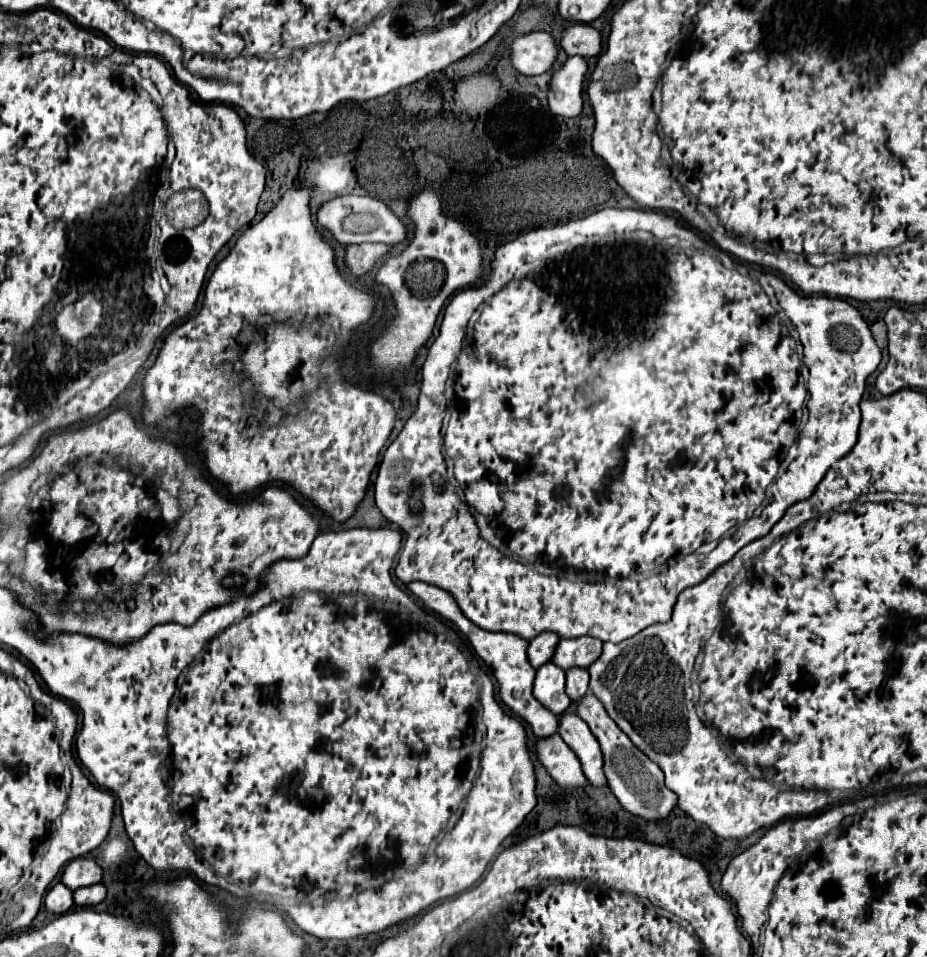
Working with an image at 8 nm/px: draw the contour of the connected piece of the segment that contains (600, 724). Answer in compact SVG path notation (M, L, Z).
M585 695L577 701L577 715L589 725L591 733L597 737L597 741L601 745L603 771L605 771L607 783L609 783L613 795L619 799L619 803L629 813L635 813L649 821L667 817L671 813L671 809L675 807L675 795L665 787L663 771L655 763L647 761L647 755L643 755L643 751L635 749L635 745L613 723L613 719L607 715L603 703L599 703L595 695Z

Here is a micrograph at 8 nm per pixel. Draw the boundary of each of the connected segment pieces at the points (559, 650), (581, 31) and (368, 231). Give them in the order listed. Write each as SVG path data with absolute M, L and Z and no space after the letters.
M575 637L575 639L559 639L553 661L561 669L583 667L587 669L601 653L601 641L595 637Z
M571 25L561 35L561 47L567 55L595 57L601 51L601 35L591 25Z
M359 195L335 197L317 209L317 223L325 231L329 231L331 237L341 245L365 243L365 241L395 245L405 239L405 225L391 213L391 209L385 203L373 197L359 197Z

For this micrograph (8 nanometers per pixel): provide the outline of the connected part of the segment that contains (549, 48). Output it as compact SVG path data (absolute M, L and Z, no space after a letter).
M533 31L517 37L511 43L511 65L521 75L541 75L545 73L557 55L557 45L553 37L545 31Z

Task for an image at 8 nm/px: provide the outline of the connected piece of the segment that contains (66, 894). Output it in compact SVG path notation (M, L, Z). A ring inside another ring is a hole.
M63 883L51 887L51 891L45 895L45 909L49 913L61 915L67 913L71 907L73 907L73 893Z

